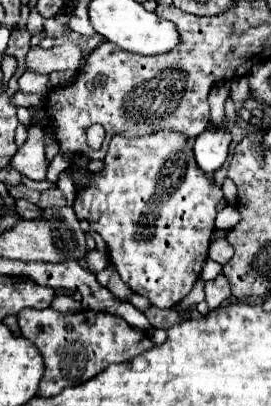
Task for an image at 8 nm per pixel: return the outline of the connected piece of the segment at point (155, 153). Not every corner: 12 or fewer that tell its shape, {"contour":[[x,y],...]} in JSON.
{"contour":[[109,142],[75,214],[121,280],[173,308],[223,198],[193,144]]}

